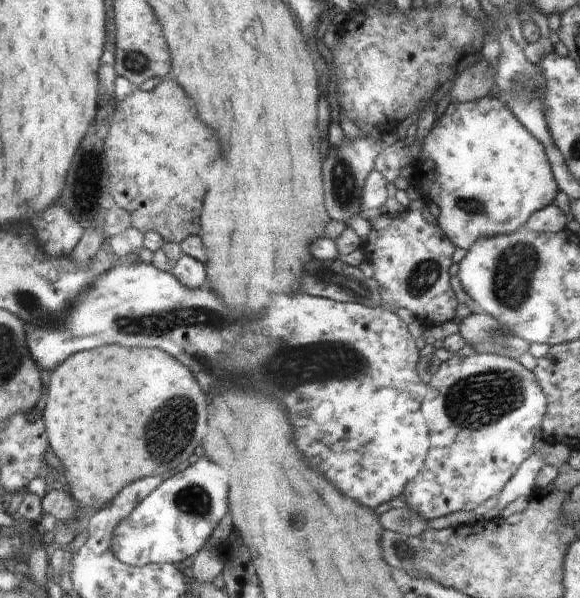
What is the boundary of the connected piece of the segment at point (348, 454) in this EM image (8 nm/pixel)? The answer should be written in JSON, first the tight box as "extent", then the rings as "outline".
{"extent":[25,261,430,511],"outline":[[[120,261],[119,264],[105,270],[103,274],[99,274],[89,286],[87,290],[79,296],[79,300],[75,302],[72,310],[65,314],[65,322],[61,328],[57,330],[49,330],[47,326],[25,326],[25,344],[29,350],[29,356],[35,360],[35,364],[47,374],[49,368],[55,368],[57,364],[61,364],[63,360],[67,360],[71,354],[81,350],[93,350],[99,346],[109,346],[121,344],[121,346],[135,346],[157,348],[170,354],[173,358],[177,358],[183,366],[187,366],[187,370],[191,370],[191,374],[195,374],[195,380],[199,382],[201,390],[207,392],[215,392],[215,390],[223,390],[223,388],[245,388],[245,390],[255,390],[259,394],[265,394],[267,398],[275,398],[281,406],[285,406],[285,410],[289,410],[289,422],[293,426],[293,438],[295,438],[295,446],[297,450],[305,456],[305,460],[309,462],[309,466],[317,472],[321,472],[343,496],[367,506],[367,508],[375,508],[376,511],[386,507],[390,500],[397,496],[402,496],[405,492],[407,482],[411,482],[419,470],[423,468],[427,451],[430,447],[430,430],[427,426],[426,418],[419,408],[421,402],[427,394],[427,385],[423,383],[417,374],[416,366],[419,362],[419,349],[415,344],[415,339],[407,329],[407,324],[395,313],[389,309],[384,309],[381,305],[365,306],[363,303],[339,302],[328,298],[306,295],[305,293],[293,294],[293,296],[285,296],[279,294],[273,298],[273,304],[263,310],[257,316],[249,316],[243,314],[239,310],[231,310],[223,298],[219,298],[219,294],[215,294],[215,290],[211,290],[208,285],[205,285],[201,290],[189,290],[187,286],[183,286],[178,278],[175,278],[173,273],[163,272],[153,266],[153,263],[131,263],[125,264]]]}

